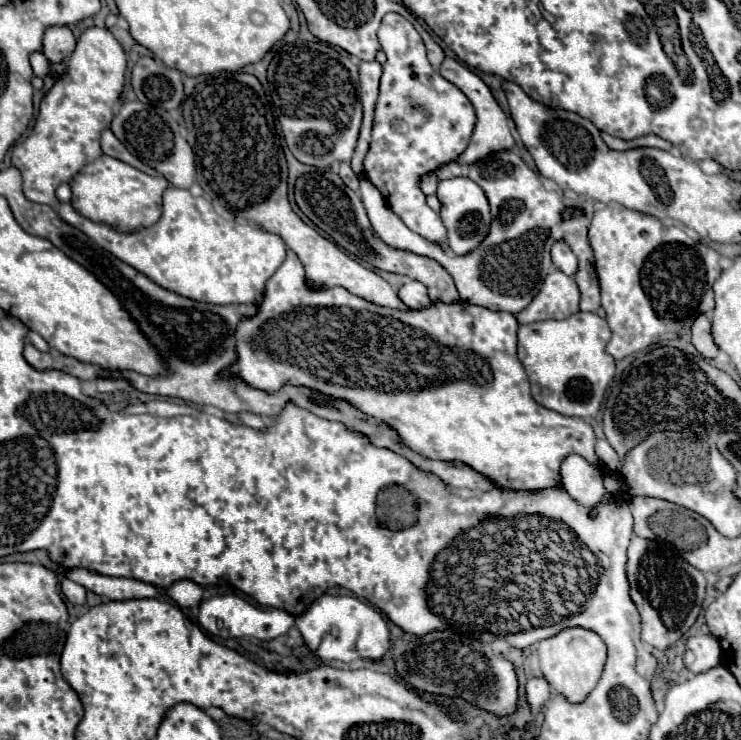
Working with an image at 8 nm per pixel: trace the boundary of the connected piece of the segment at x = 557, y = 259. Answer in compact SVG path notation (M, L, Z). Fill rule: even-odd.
M556 241L552 245L552 263L566 275L574 275L578 269L578 259L564 241Z

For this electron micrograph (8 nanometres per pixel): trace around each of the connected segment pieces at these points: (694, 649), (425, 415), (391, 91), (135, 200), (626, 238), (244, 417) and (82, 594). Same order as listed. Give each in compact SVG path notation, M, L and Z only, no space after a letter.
M700 635L700 637L688 637L686 639L686 655L684 665L692 673L704 673L712 667L718 667L722 661L722 649L716 637L712 635Z
M288 249L286 261L274 273L274 277L266 283L264 301L260 303L258 313L250 319L240 321L240 329L236 329L236 339L238 339L236 349L240 353L240 361L236 361L236 373L240 373L240 377L244 377L244 381L248 381L248 385L256 385L256 389L280 389L280 385L284 385L284 381L292 381L292 385L308 385L310 389L328 393L330 397L344 397L346 401L356 405L366 415L380 417L386 425L392 425L400 433L404 443L408 447L416 449L416 453L420 453L422 457L466 463L472 469L476 469L478 473L484 473L486 477L490 477L502 489L540 491L540 489L560 485L560 481L562 481L560 465L570 453L576 453L576 455L584 457L592 465L600 465L600 459L594 453L596 435L584 419L560 415L552 409L546 409L546 407L538 405L532 399L528 375L526 375L526 381L524 381L524 367L520 365L520 361L516 357L516 331L518 331L518 321L512 313L490 311L486 307L472 305L472 303L460 303L460 301L458 303L432 303L428 309L420 309L420 311L398 311L398 309L388 309L388 307L368 303L368 301L348 293L344 287L314 291L306 285L304 267L302 267L300 259L296 257L294 251Z
M388 13L378 29L378 41L388 59L382 65L380 97L370 151L364 159L364 175L384 193L390 209L410 231L442 245L446 241L446 227L440 215L428 207L426 195L418 189L418 181L440 165L458 159L470 143L476 113L470 99L428 63L422 37L408 19L398 13Z
M102 155L96 161L86 163L70 181L72 187L72 207L92 221L108 221L116 229L140 229L144 225L154 225L162 213L162 193L168 181L162 175L146 175L132 165L118 161L114 157Z
M604 207L594 213L588 235L596 257L602 307L612 329L612 339L606 345L606 353L610 353L614 359L624 359L640 349L656 345L656 341L674 339L680 335L680 331L688 329L698 315L710 315L714 309L712 283L722 271L718 265L720 255L714 249L692 239L684 227L666 227L662 221L626 207Z
M242 411L242 413L238 413L238 417L240 417L240 421L242 421L244 425L248 425L248 427L254 427L254 429L264 429L264 427L266 427L264 419L262 419L260 415L256 415L256 413Z
M62 579L62 593L66 595L66 599L70 601L70 603L74 603L74 605L84 605L84 601L86 601L86 589L82 587L82 585L78 585L78 583L74 583L74 581L70 581L70 579Z

